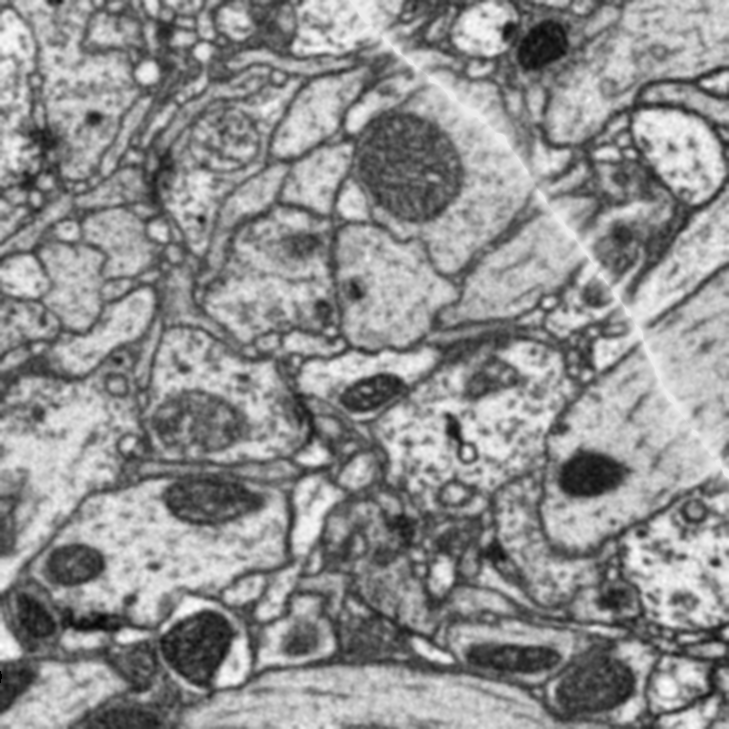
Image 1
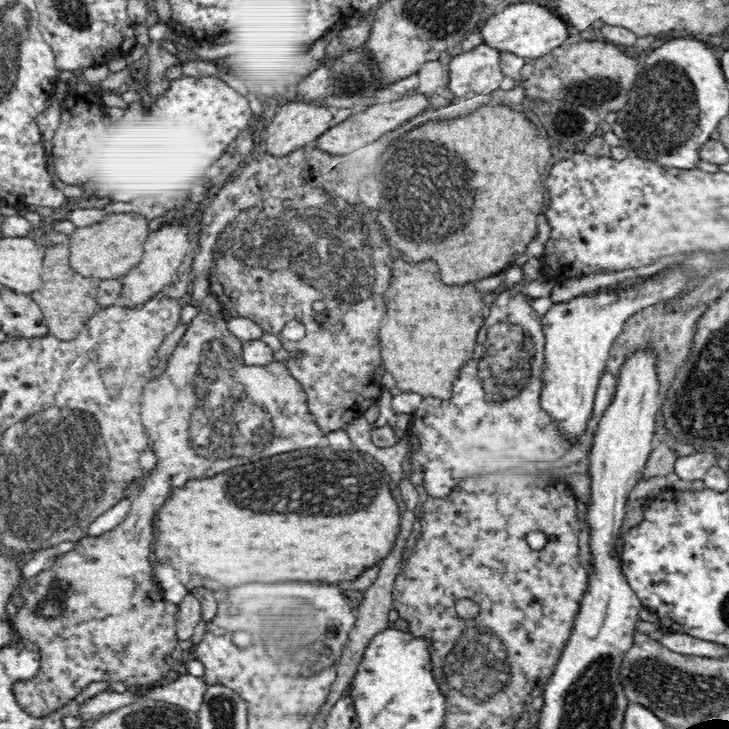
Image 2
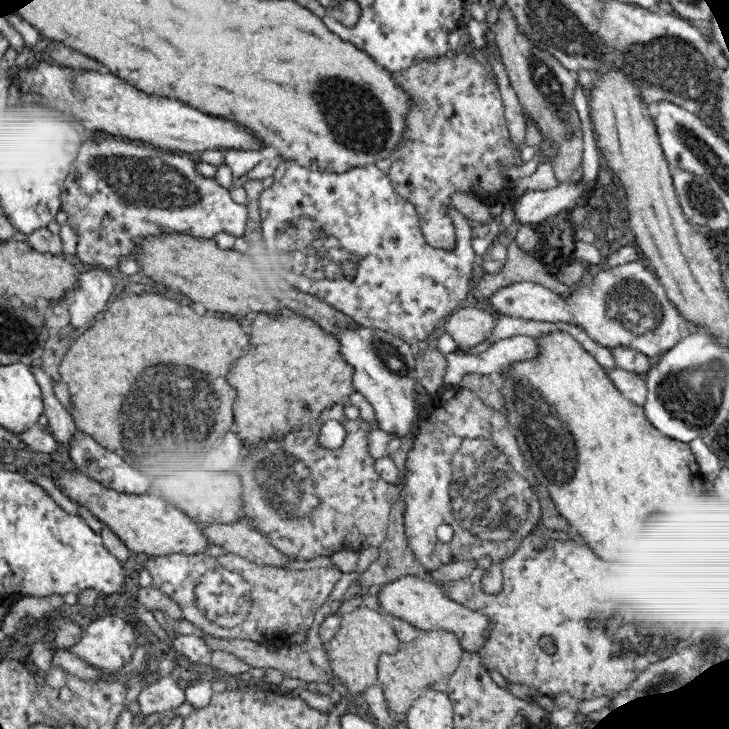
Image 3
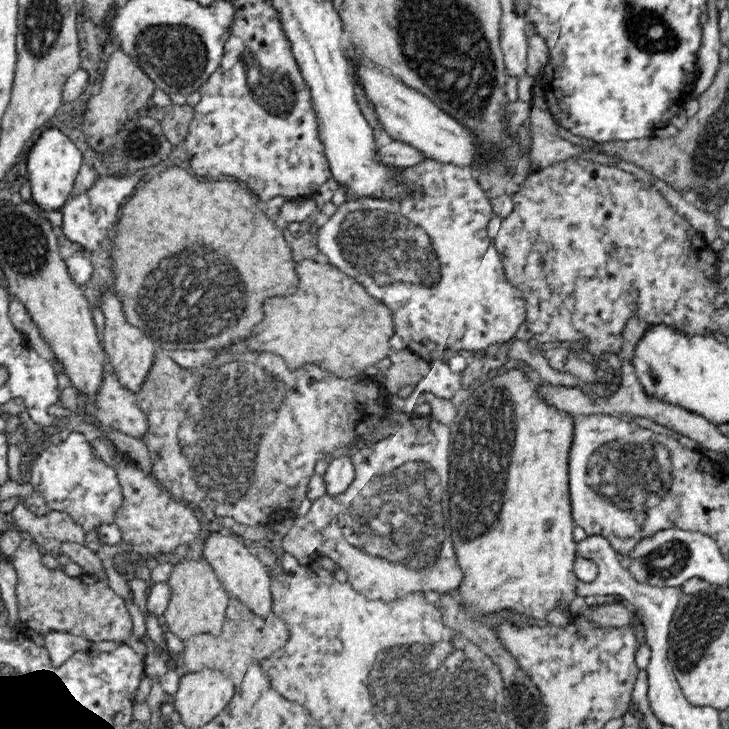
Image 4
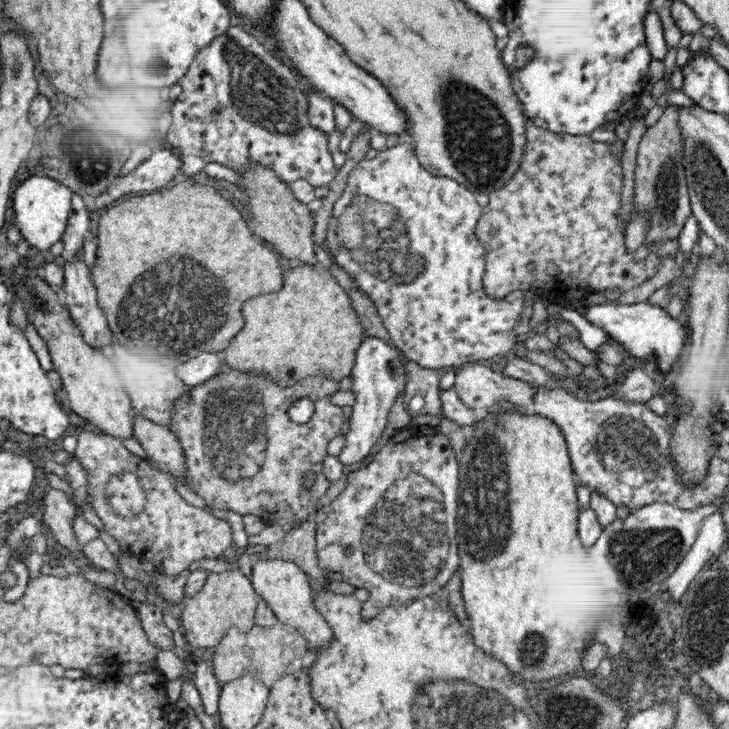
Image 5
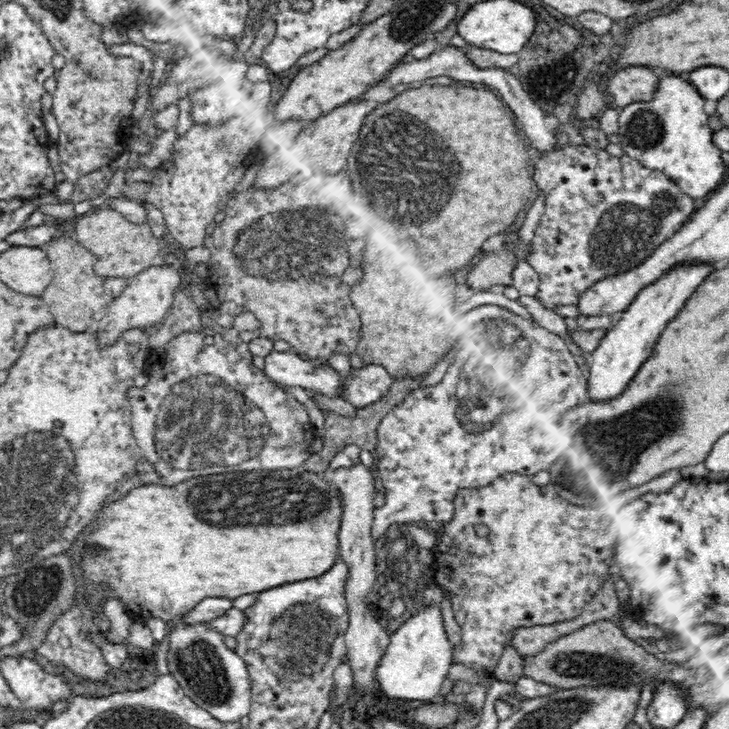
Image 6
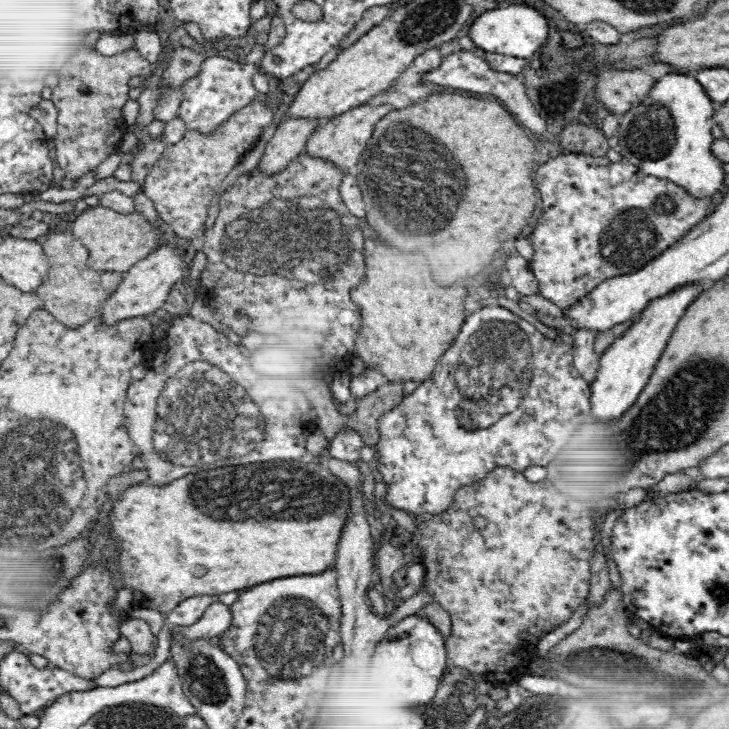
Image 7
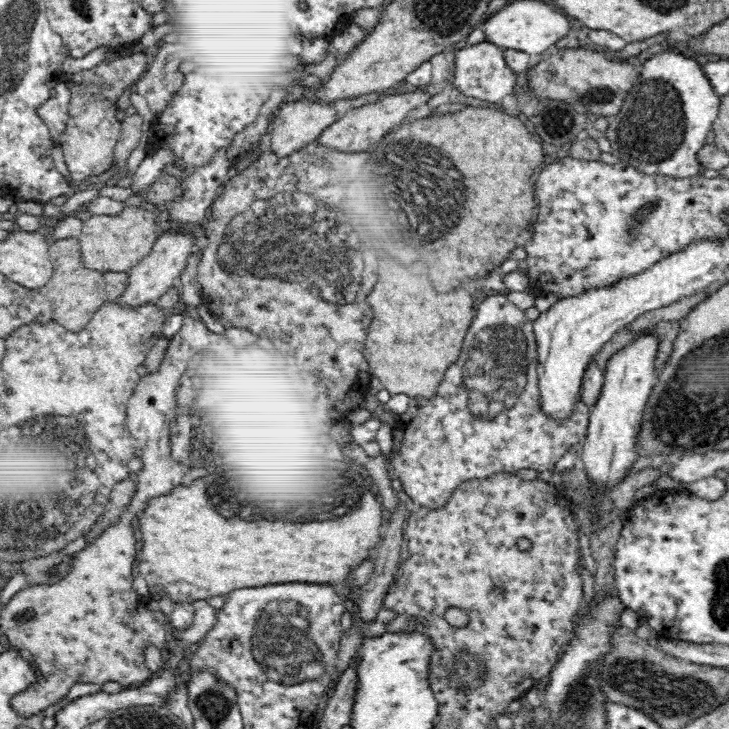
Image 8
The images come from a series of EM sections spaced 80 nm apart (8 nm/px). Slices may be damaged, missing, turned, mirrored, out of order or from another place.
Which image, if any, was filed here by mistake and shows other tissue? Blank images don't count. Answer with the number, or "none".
none

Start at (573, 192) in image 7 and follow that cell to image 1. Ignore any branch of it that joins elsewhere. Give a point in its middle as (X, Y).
(613, 252)

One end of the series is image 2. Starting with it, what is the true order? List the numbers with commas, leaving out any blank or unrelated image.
2, 8, 4, 7, 6, 5, 3, 1

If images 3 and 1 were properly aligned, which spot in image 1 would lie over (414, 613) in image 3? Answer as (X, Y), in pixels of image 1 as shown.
(125, 304)

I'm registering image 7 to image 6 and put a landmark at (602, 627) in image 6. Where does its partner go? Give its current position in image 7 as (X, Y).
(597, 621)

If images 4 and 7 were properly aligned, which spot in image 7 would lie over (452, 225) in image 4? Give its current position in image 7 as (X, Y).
(527, 432)

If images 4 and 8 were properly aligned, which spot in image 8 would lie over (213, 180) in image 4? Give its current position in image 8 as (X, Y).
(533, 189)

